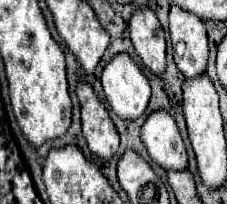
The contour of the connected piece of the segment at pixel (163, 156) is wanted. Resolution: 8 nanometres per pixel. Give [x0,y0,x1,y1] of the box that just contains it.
[140,110,188,172]

